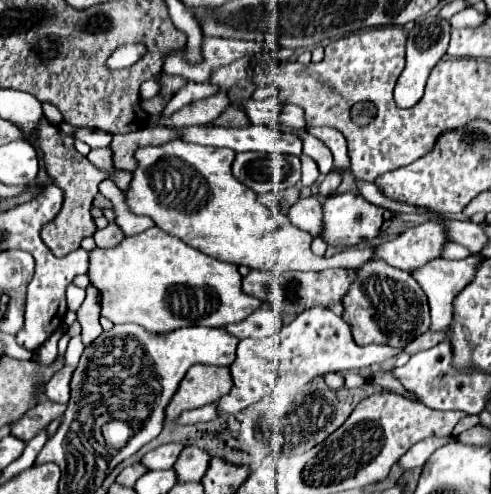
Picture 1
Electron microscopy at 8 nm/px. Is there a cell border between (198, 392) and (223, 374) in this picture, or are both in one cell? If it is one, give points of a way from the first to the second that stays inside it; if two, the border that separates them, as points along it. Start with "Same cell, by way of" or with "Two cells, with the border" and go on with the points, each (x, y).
Same cell, by way of (213, 390)

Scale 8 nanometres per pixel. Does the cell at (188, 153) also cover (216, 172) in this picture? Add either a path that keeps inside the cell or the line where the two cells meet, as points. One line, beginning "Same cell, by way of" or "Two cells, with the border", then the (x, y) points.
Same cell, by way of (202, 166)

